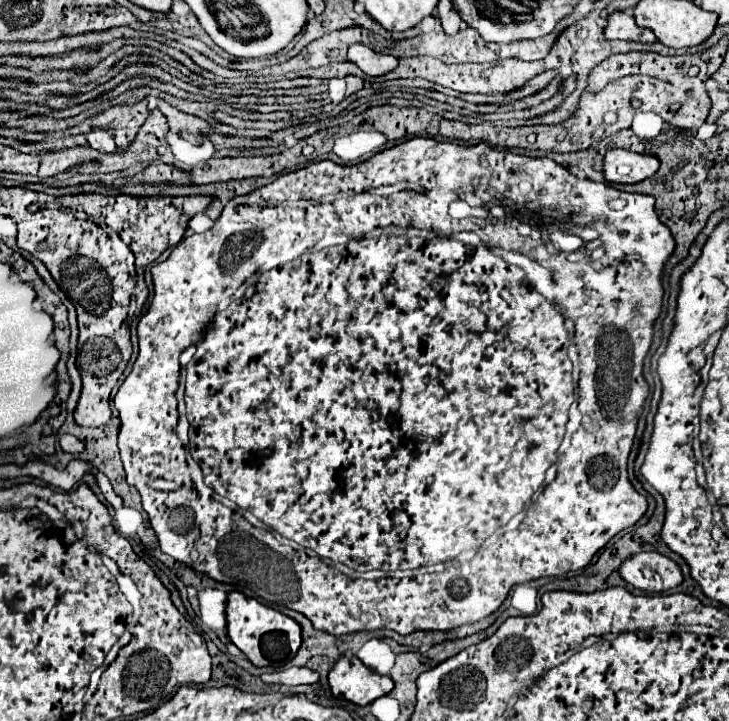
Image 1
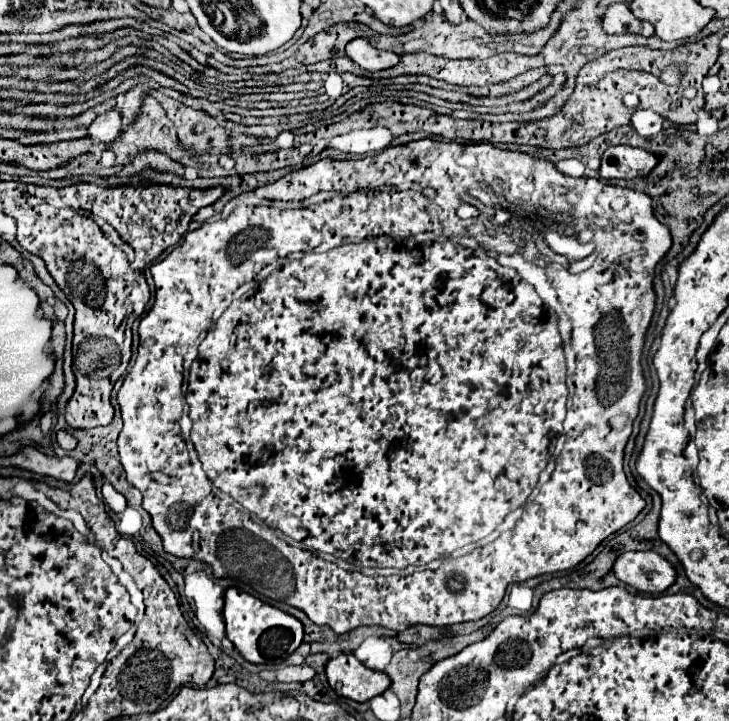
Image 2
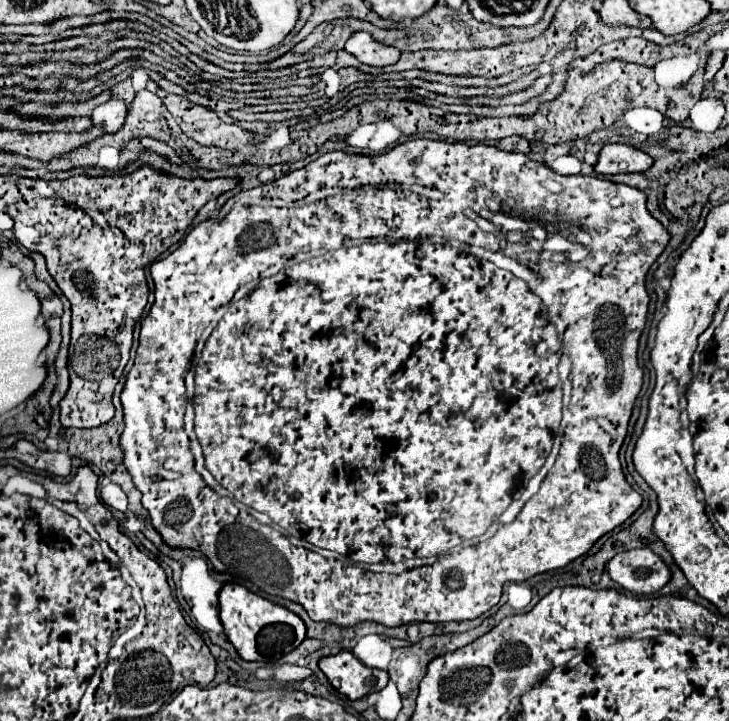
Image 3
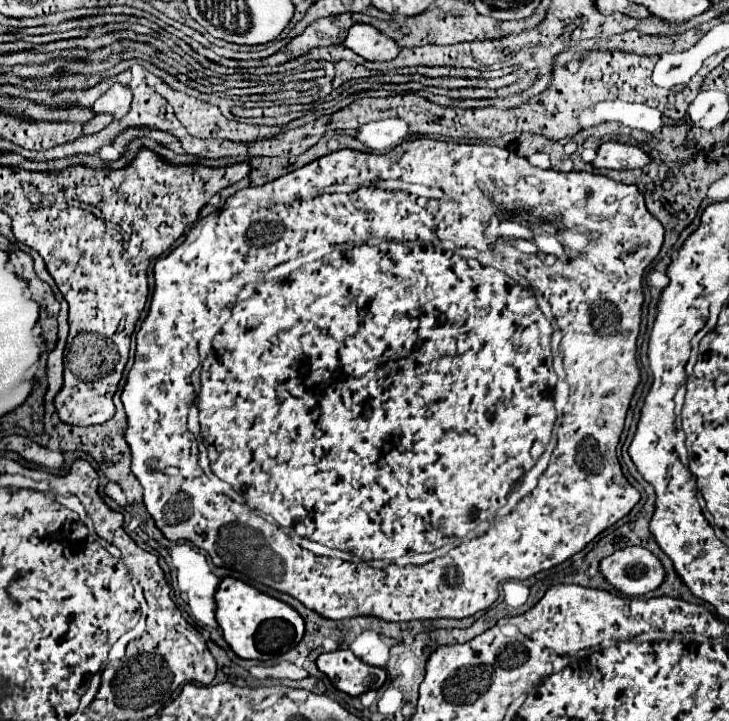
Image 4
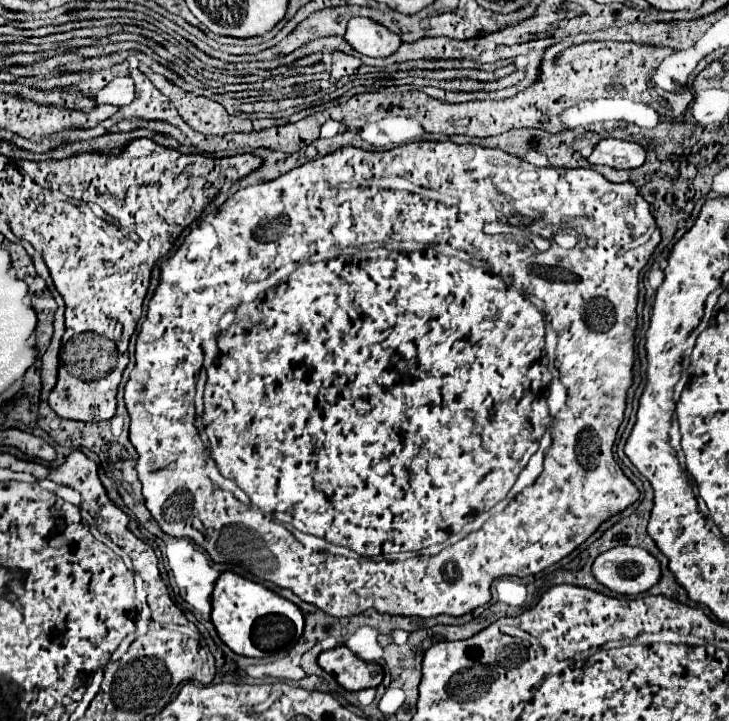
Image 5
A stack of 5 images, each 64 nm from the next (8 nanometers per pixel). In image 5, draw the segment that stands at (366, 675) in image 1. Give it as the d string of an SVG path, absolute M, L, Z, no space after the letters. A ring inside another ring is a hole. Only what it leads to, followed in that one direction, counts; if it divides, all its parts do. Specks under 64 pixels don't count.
M336 646L332 650L322 652L318 656L318 664L324 672L332 674L344 690L350 690L350 692L376 688L384 678L382 666L364 664L364 660L360 660L358 656L352 656L352 652L346 646Z

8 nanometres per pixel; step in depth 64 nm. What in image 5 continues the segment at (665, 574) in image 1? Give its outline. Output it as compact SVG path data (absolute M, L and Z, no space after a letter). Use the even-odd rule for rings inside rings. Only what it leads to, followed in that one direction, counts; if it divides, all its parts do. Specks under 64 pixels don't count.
M616 546L596 558L592 572L612 592L636 596L660 580L660 562L644 548Z

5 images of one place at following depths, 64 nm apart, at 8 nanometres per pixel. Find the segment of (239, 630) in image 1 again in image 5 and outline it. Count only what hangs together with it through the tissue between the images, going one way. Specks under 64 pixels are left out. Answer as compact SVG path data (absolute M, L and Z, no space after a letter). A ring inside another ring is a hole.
M232 572L220 574L216 582L212 594L212 624L230 650L250 658L266 658L280 650L292 648L304 630L304 618L296 604Z

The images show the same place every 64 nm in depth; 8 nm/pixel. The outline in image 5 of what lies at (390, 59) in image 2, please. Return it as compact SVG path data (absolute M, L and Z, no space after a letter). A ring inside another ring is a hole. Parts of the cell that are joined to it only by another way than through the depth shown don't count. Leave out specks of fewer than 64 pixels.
M352 18L348 22L344 40L360 54L372 58L388 58L402 44L402 40L396 34L388 32L384 26L368 18Z

